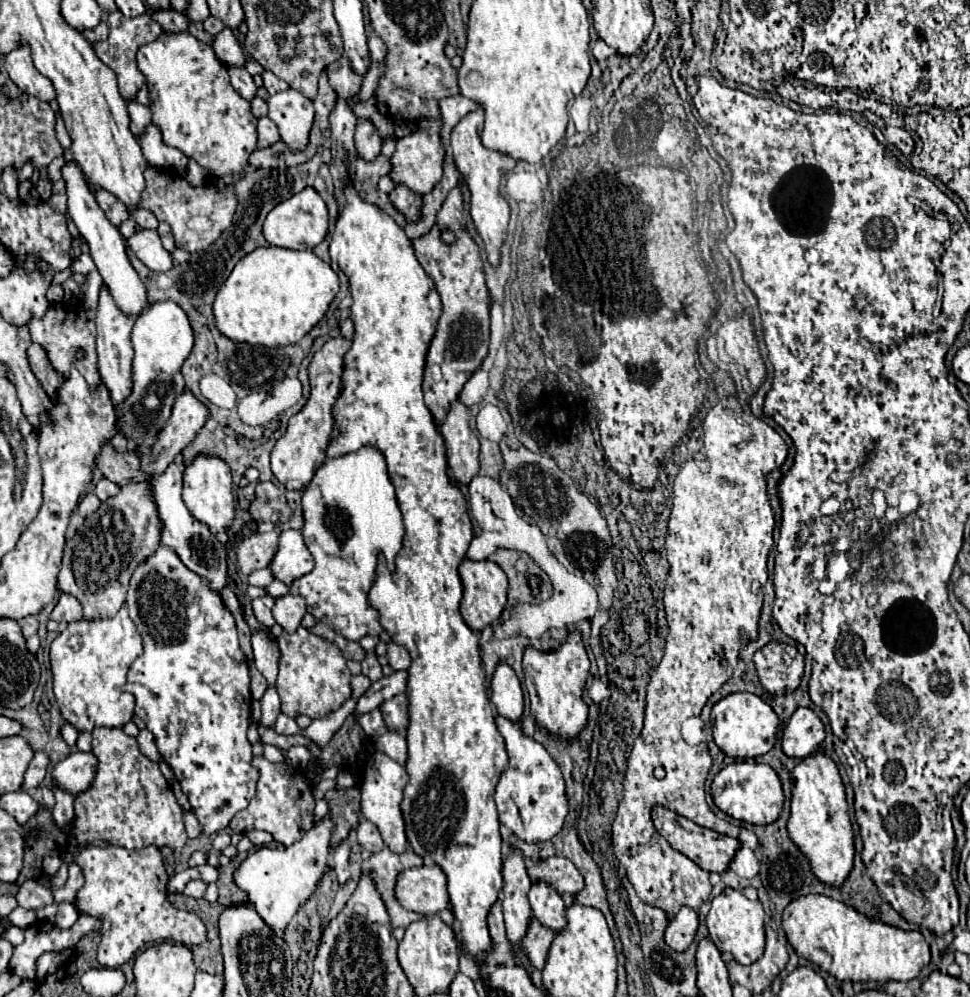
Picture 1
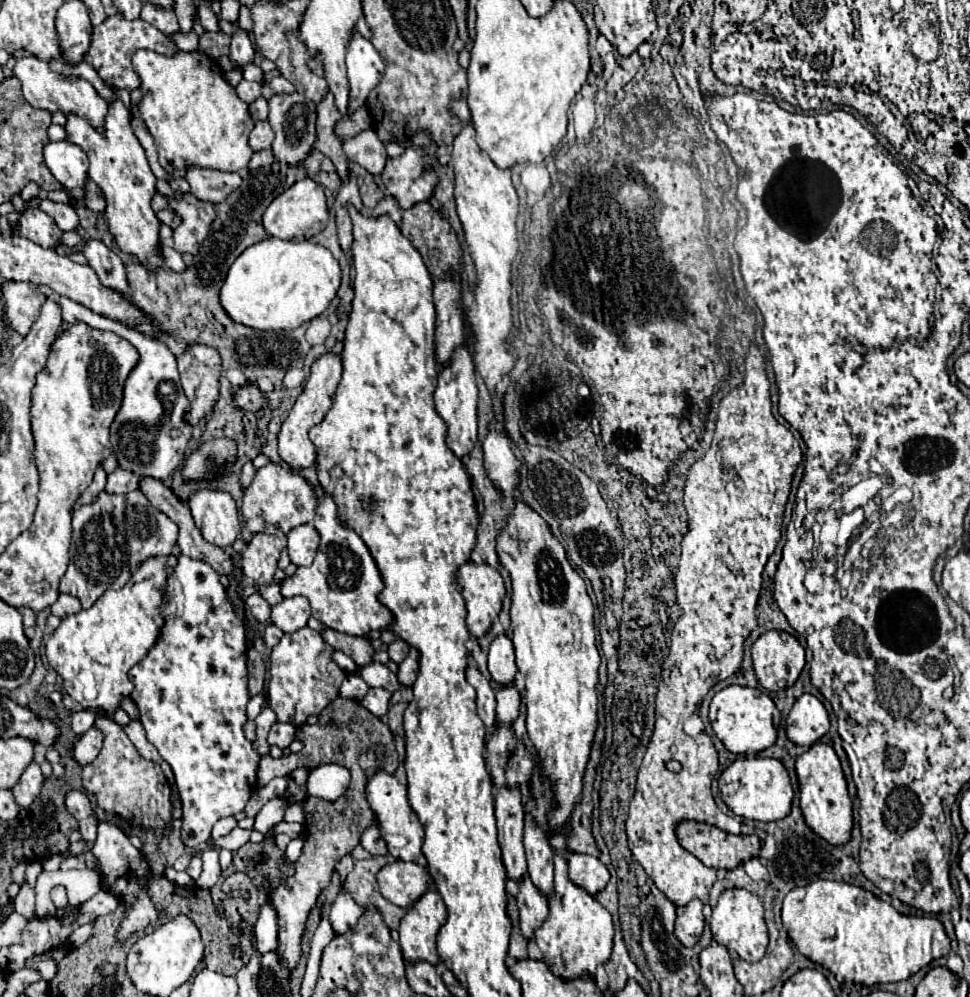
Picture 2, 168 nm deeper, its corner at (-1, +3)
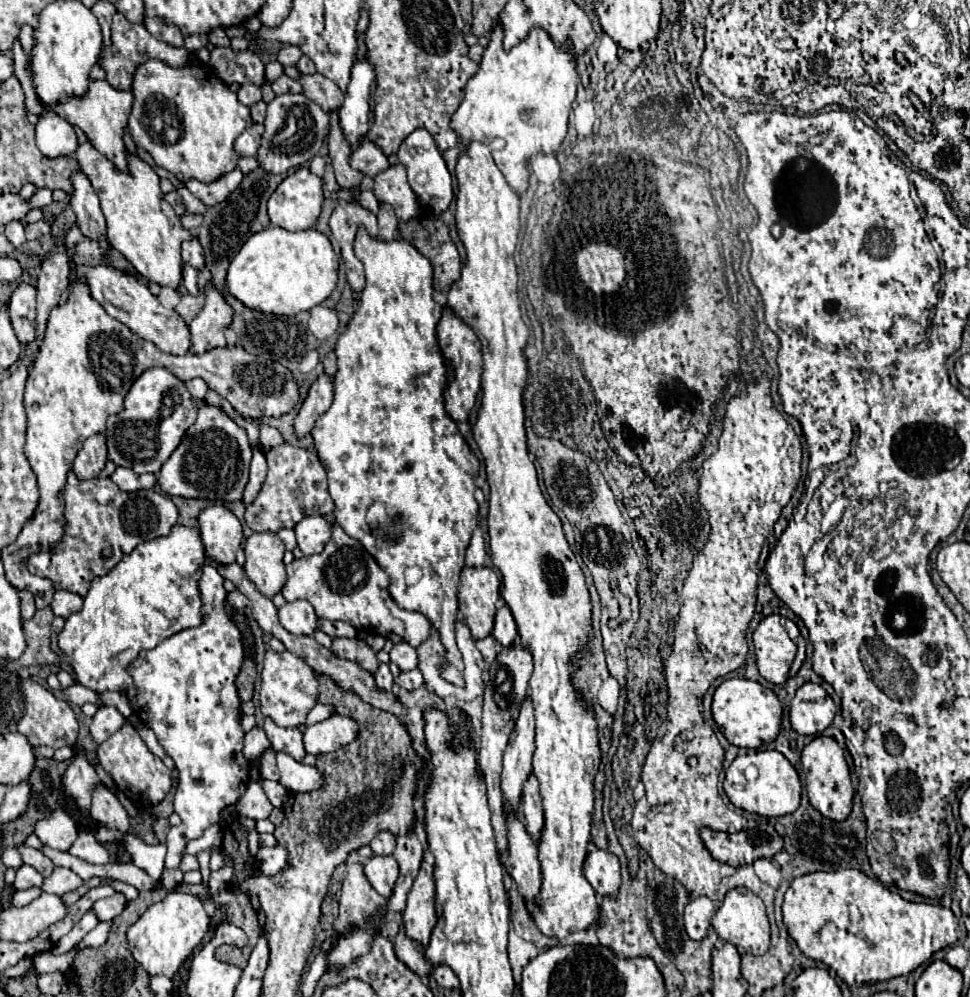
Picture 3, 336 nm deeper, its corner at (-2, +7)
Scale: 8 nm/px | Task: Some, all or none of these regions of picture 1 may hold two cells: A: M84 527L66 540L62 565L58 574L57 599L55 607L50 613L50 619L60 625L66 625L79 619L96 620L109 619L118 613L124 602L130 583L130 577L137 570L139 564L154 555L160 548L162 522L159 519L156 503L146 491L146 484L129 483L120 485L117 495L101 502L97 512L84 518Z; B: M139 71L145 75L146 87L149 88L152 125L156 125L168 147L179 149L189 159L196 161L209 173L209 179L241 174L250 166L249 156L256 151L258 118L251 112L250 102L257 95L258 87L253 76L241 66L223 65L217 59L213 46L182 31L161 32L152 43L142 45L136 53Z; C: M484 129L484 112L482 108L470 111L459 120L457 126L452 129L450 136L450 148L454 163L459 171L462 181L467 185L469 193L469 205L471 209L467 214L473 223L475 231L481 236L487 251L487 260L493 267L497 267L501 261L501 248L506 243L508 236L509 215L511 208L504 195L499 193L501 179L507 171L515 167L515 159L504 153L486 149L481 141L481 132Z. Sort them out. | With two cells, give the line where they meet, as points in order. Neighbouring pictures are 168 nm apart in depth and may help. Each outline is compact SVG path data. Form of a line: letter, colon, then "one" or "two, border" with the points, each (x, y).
A: two, border (59, 592), (70, 593), (76, 598), (82, 608), (82, 617)
B: two, border (228, 67), (230, 84), (250, 101)
C: one

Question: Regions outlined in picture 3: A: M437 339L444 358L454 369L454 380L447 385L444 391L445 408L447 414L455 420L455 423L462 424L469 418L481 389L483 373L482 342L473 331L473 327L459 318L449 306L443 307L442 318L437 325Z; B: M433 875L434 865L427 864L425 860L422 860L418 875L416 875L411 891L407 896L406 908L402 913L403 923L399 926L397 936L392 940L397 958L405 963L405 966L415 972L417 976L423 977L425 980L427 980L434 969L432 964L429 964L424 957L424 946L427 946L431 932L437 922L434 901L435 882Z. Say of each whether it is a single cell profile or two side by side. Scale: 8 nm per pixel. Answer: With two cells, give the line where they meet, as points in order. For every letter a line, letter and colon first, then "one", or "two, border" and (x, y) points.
A: one
B: two, border (403, 922), (405, 932), (423, 946)

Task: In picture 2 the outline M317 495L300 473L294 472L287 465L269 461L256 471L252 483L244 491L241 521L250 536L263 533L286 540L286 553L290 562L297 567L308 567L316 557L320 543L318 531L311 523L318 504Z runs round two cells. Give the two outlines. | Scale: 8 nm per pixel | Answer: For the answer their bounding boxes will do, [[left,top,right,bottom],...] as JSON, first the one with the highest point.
[[241,461,318,540],[286,523,320,567]]

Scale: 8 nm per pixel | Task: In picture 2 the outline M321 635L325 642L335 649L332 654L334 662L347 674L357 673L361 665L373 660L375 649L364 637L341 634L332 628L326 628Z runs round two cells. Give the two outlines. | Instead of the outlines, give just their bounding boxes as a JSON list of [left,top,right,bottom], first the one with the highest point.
[[321,628,375,666],[332,650,360,674]]

